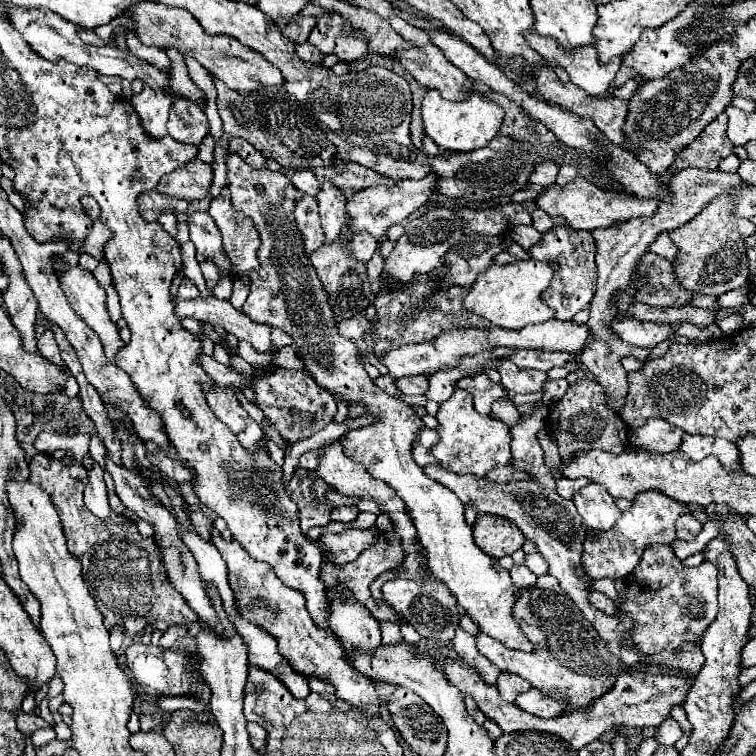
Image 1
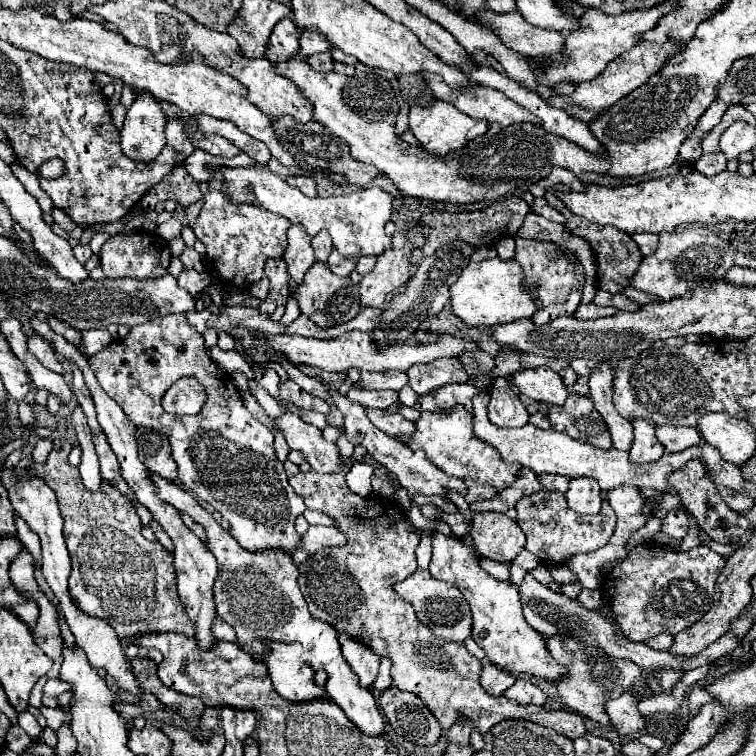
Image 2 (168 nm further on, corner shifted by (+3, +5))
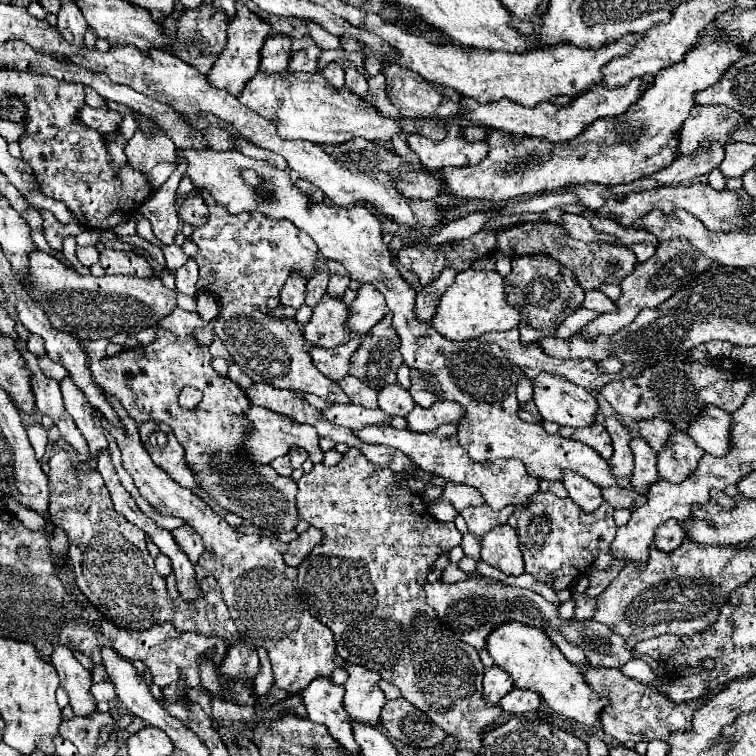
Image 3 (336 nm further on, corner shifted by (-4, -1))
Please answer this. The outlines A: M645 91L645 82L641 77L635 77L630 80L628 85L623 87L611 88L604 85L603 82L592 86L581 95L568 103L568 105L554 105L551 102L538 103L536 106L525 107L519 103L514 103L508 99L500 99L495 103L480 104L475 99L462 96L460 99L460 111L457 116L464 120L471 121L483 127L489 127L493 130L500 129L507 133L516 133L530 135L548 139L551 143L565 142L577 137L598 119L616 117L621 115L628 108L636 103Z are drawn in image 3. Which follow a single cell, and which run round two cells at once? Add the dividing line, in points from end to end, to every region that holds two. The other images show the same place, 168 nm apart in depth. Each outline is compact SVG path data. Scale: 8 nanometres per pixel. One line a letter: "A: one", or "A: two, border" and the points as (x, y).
A: one

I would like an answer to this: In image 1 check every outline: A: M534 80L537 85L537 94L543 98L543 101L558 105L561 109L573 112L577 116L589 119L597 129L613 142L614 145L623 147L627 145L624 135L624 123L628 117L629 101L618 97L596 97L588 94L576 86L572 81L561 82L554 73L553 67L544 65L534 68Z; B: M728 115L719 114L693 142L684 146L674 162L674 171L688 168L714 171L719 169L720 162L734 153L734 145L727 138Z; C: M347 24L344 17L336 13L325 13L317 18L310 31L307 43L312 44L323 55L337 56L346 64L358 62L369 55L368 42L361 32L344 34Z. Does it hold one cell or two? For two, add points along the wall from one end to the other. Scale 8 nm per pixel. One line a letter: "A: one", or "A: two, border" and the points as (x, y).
A: one
B: one
C: one

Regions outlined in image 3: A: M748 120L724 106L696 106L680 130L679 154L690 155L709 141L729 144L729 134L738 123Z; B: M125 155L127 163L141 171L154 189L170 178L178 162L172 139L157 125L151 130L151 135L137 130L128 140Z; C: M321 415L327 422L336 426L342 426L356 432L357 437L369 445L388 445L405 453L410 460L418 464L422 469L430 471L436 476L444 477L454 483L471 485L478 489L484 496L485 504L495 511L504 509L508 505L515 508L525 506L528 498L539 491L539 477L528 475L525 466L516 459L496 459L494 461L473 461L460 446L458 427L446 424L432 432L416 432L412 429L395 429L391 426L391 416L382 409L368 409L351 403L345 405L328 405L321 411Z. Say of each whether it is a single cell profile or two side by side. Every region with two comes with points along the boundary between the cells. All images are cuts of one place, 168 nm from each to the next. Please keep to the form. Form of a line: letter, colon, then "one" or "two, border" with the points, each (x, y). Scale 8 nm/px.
A: one
B: one
C: two, border (390, 426), (369, 425), (356, 432)

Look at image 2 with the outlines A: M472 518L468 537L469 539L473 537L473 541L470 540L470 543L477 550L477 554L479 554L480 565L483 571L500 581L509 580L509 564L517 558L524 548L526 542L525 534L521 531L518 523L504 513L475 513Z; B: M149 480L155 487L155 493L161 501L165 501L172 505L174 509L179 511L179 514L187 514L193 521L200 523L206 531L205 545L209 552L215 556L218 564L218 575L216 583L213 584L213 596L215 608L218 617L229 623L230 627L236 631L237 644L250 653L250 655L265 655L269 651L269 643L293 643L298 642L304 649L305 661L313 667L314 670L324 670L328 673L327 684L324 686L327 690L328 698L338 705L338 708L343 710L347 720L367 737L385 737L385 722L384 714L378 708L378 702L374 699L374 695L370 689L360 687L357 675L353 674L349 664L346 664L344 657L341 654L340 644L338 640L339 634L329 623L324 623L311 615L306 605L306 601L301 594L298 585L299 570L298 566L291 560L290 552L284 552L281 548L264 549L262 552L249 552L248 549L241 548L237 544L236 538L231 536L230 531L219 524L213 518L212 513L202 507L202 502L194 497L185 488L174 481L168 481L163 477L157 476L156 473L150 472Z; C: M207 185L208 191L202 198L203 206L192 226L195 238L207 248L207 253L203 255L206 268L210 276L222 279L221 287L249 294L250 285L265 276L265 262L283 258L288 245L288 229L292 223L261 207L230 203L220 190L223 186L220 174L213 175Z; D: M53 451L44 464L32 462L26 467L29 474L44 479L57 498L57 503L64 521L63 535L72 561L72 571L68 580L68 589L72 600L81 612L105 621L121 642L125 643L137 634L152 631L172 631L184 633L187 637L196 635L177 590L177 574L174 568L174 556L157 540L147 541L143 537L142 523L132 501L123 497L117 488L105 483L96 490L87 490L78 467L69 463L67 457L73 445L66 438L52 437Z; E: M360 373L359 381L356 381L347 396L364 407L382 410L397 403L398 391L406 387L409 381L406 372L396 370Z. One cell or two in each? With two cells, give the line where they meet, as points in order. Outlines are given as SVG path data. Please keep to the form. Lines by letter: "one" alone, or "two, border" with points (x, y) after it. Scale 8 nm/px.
A: two, border (479, 556), (482, 555), (508, 564)
B: one
C: one
D: one
E: two, border (354, 387), (358, 389), (391, 389), (397, 392)

